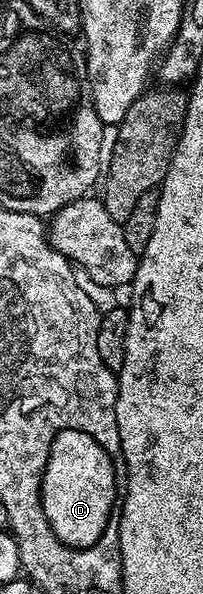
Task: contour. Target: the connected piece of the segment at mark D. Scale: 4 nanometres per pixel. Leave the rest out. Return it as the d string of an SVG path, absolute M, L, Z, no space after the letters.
M63 434L55 444L49 472L45 472L45 508L57 534L69 544L91 544L99 536L105 518L123 511L109 510L109 504L120 500L111 498L113 494L127 494L121 440L89 440L81 434Z

